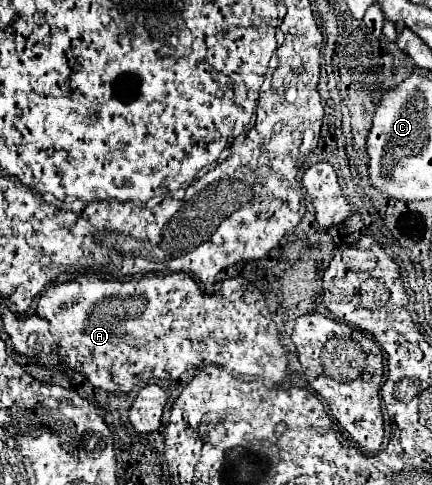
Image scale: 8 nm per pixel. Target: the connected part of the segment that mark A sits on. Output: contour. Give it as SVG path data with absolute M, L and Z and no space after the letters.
M184 274L142 276L140 280L100 280L78 276L64 284L46 288L38 300L36 314L50 324L50 332L60 348L62 368L84 374L94 388L128 394L138 382L148 378L178 380L188 368L204 364L224 366L230 372L282 382L286 376L286 350L280 344L278 328L270 316L264 290L242 274L222 280L218 292L204 292L198 282Z

